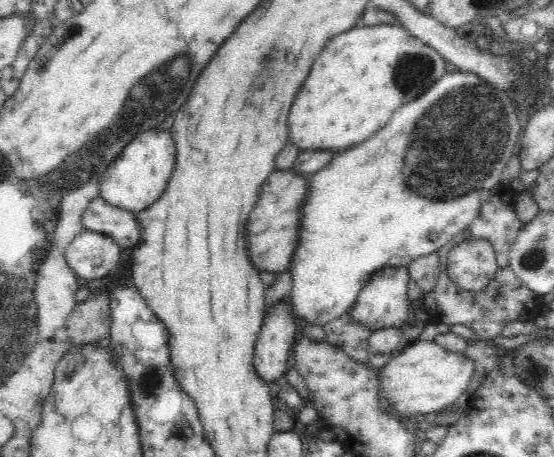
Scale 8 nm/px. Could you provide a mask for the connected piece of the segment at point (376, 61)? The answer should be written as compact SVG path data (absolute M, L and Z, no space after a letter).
M400 25L352 27L330 39L312 64L310 76L290 110L289 140L302 150L331 150L334 153L356 146L378 132L390 120L394 110L428 90L449 68L448 62L436 50L423 44Z

